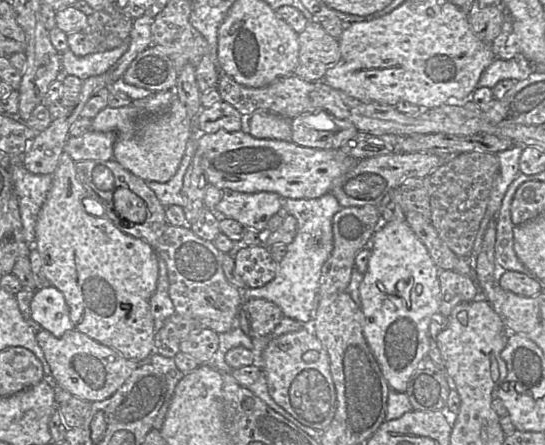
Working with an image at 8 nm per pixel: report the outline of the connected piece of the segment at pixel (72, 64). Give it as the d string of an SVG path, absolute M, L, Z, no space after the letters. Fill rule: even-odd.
M129 39L109 51L96 52L86 56L76 56L67 50L61 53L62 74L74 75L83 81L98 76L111 68L129 48Z

